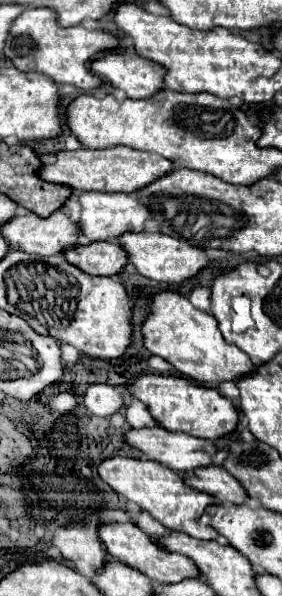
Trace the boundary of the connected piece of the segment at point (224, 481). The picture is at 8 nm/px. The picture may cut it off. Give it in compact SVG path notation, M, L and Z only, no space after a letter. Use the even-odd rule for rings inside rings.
M206 467L200 471L190 471L184 475L184 479L190 487L214 495L222 505L248 503L246 489L240 487L240 481L232 477L224 467Z

